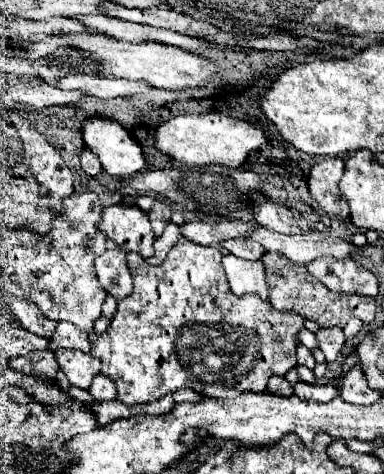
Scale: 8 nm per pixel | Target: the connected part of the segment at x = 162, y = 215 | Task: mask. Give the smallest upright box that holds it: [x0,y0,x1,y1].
[148,198,172,236]

